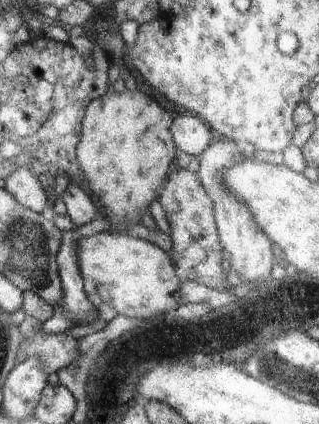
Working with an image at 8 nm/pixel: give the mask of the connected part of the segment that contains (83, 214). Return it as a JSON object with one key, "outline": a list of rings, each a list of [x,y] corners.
{"outline":[[[69,183],[62,194],[61,201],[65,204],[67,215],[79,228],[99,217],[93,198],[79,184]]]}

